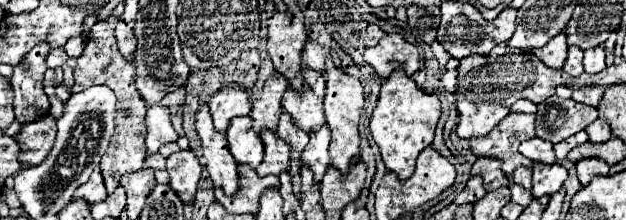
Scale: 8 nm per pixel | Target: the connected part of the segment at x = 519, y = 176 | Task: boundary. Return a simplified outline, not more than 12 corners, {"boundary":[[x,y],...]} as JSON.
{"boundary":[[516,167],[512,181],[532,189],[532,169]]}

